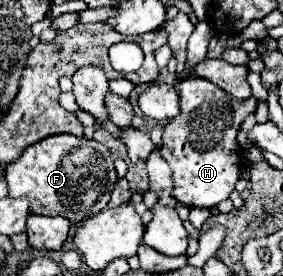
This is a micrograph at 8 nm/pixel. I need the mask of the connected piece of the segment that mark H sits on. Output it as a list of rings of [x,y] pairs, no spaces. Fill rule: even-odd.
[[[190,75],[180,81],[180,115],[166,123],[162,157],[174,173],[174,197],[182,205],[208,207],[228,199],[240,179],[244,151],[238,145],[236,133],[242,121],[256,111],[256,99],[236,99],[208,79]]]

